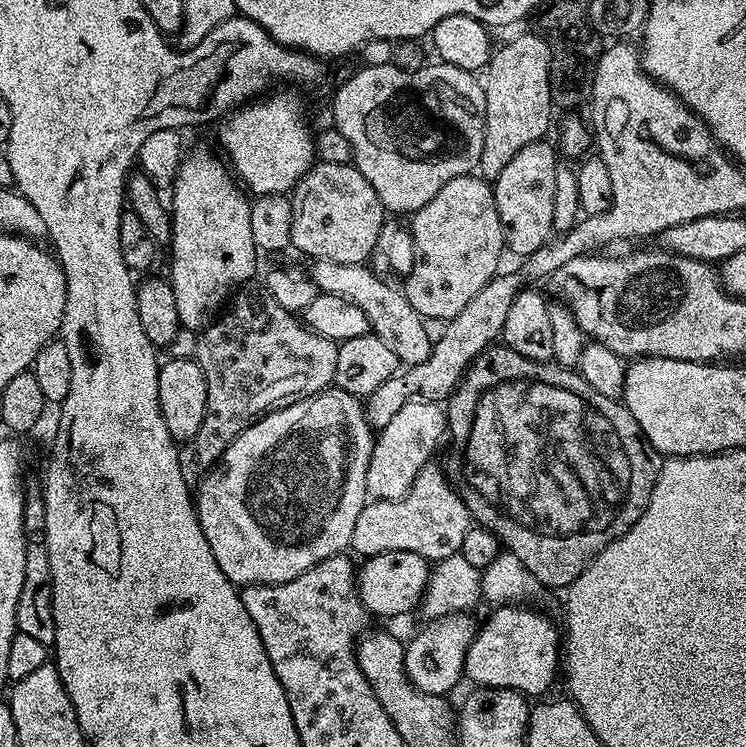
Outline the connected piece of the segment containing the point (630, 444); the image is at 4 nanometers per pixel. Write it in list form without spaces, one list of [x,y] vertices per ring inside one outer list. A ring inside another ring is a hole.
[[[491,346],[485,349],[485,351],[467,367],[467,372],[464,373],[463,379],[457,384],[455,391],[452,392],[450,399],[447,401],[446,415],[448,418],[448,432],[450,433],[450,440],[452,436],[452,472],[450,468],[450,479],[452,487],[460,493],[460,497],[464,500],[464,505],[468,507],[469,517],[471,517],[471,519],[475,521],[479,527],[493,532],[493,534],[500,539],[501,545],[503,545],[507,551],[512,552],[514,557],[518,558],[519,562],[522,562],[522,566],[527,568],[527,570],[530,570],[530,574],[532,574],[534,578],[537,579],[537,582],[545,589],[560,588],[560,590],[566,590],[569,586],[571,586],[578,578],[578,574],[582,574],[582,570],[586,570],[588,563],[591,562],[591,560],[593,560],[594,557],[597,556],[609,542],[618,539],[619,536],[626,534],[630,531],[630,529],[632,529],[634,522],[638,522],[638,518],[644,513],[646,506],[650,502],[652,491],[654,490],[654,482],[660,473],[660,466],[662,463],[660,453],[657,452],[655,446],[646,439],[644,432],[638,426],[638,422],[634,418],[634,414],[630,414],[628,407],[620,400],[605,398],[604,395],[598,394],[598,390],[593,390],[592,387],[590,387],[590,382],[586,382],[586,378],[582,378],[579,371],[571,368],[564,368],[555,362],[531,360],[522,354],[518,354],[512,348],[507,346]]]

